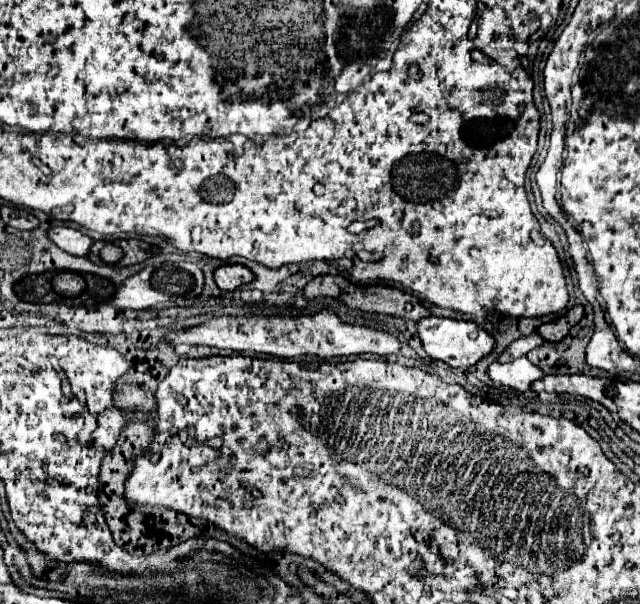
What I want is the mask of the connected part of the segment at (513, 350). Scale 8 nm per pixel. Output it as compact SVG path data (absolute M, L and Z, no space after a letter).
M532 333L532 335L528 335L528 337L520 337L520 339L516 339L514 343L510 343L510 345L500 353L498 363L508 363L508 361L514 361L514 359L518 359L518 357L524 357L528 351L532 351L532 349L536 349L536 347L540 347L540 345L544 345L544 341L542 341L540 335L536 335L536 333Z

